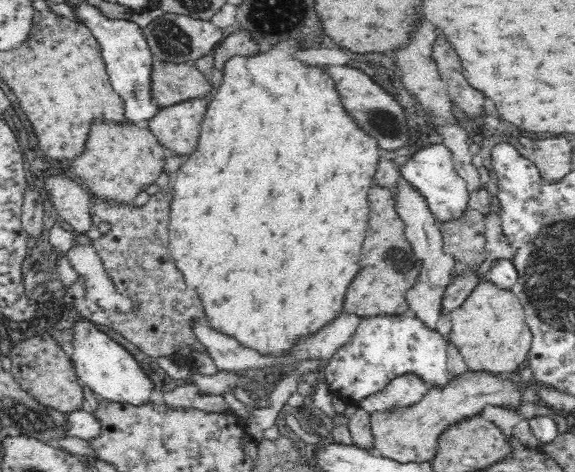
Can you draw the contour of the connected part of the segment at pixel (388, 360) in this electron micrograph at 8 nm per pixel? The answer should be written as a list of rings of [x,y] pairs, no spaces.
[[[409,313],[362,316],[350,341],[329,359],[328,365],[323,370],[325,381],[333,395],[340,397],[347,404],[355,405],[364,397],[385,392],[390,382],[406,371],[417,373],[432,386],[442,387],[454,377],[454,373],[446,370],[448,344],[439,332],[428,330],[418,318]]]

